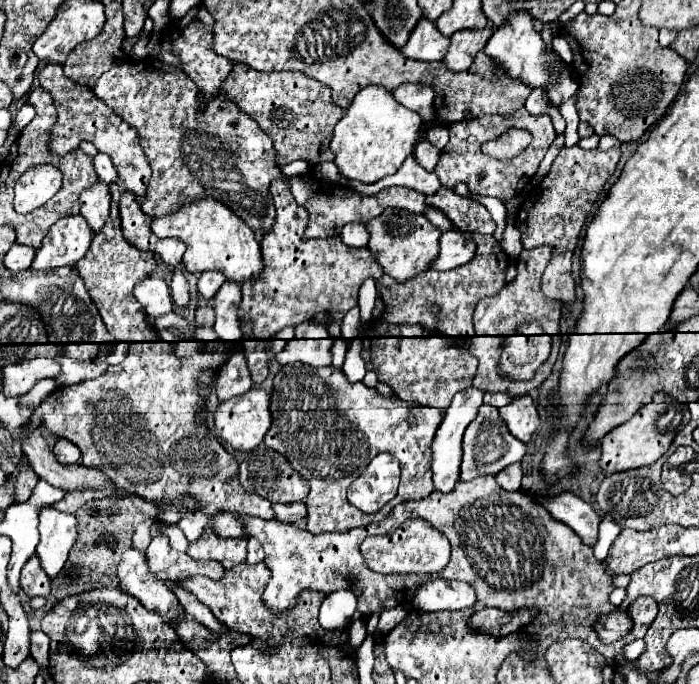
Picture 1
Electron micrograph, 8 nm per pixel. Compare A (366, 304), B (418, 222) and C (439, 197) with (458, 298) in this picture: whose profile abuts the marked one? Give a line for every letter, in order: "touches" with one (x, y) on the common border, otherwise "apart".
A: touches (374, 303)
B: touches (406, 280)
C: touches (477, 232)

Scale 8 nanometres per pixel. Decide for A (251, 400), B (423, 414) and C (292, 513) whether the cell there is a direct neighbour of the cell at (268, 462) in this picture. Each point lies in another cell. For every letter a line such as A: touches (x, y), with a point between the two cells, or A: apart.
A: touches (255, 447)
B: touches (291, 466)
C: touches (288, 502)

